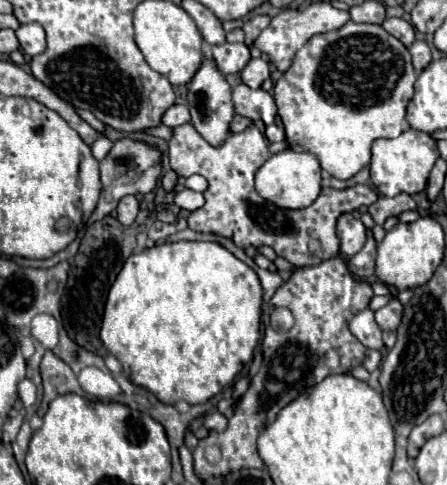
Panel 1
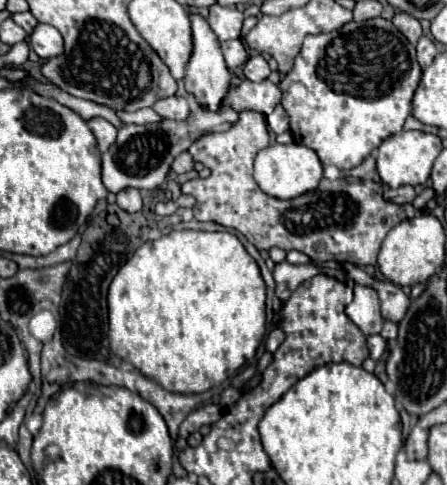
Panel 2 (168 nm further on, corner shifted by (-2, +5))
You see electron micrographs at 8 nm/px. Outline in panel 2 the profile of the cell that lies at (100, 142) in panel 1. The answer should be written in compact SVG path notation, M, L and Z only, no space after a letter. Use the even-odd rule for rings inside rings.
M92 118L92 120L88 120L88 126L94 132L94 138L98 142L98 150L106 152L116 140L116 128L104 118Z

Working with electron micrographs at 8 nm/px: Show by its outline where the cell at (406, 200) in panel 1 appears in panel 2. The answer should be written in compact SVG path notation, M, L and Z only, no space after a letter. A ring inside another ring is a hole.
M400 186L396 190L384 188L384 198L388 202L394 202L394 204L406 204L406 202L414 202L416 194L414 194L414 188L412 186Z

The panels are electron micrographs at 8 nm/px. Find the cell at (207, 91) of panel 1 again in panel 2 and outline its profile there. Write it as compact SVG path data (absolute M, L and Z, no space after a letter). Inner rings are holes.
M190 16L190 20L192 20L194 50L192 50L192 58L188 62L188 68L186 68L184 84L186 84L186 90L192 92L192 96L198 100L200 106L204 106L204 108L208 108L212 112L218 112L222 108L222 100L226 98L226 94L230 90L232 76L230 76L230 70L228 70L228 66L224 62L218 38L210 30L208 22L204 18L200 18L200 16Z

